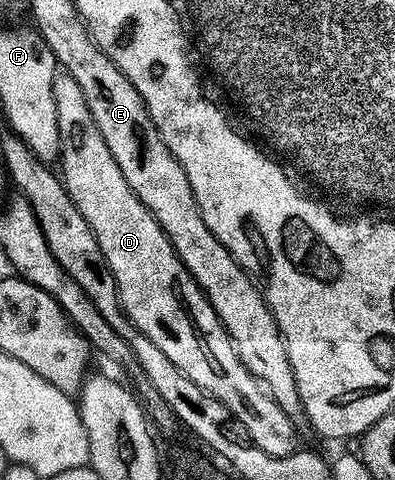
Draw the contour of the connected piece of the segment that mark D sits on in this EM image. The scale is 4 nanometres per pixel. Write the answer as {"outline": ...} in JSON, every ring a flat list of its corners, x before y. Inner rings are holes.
{"outline":[[59,71,52,82,52,98,56,100,56,126,60,132,60,177,70,201,80,210,80,214,88,222,92,234,96,234,96,242,100,242,100,250,104,250,104,258,116,278,118,297,126,316,156,347,200,390,212,394,226,407,235,421,242,423,242,428,247,432,249,443,256,445,264,454,273,456,286,456,295,451,294,423,287,418,284,410,276,406,270,393,259,384,258,379,247,370,240,362,236,350,230,341,230,335,224,330,216,310,207,302,206,295,198,289,198,283,192,274,180,262,172,242,160,230,156,218,132,194,132,186,124,182,124,174,120,174,120,166,116,166,116,158,108,151,108,142,96,130,96,122,92,122,92,110,88,110,88,102,84,102,84,90,68,73]]}

